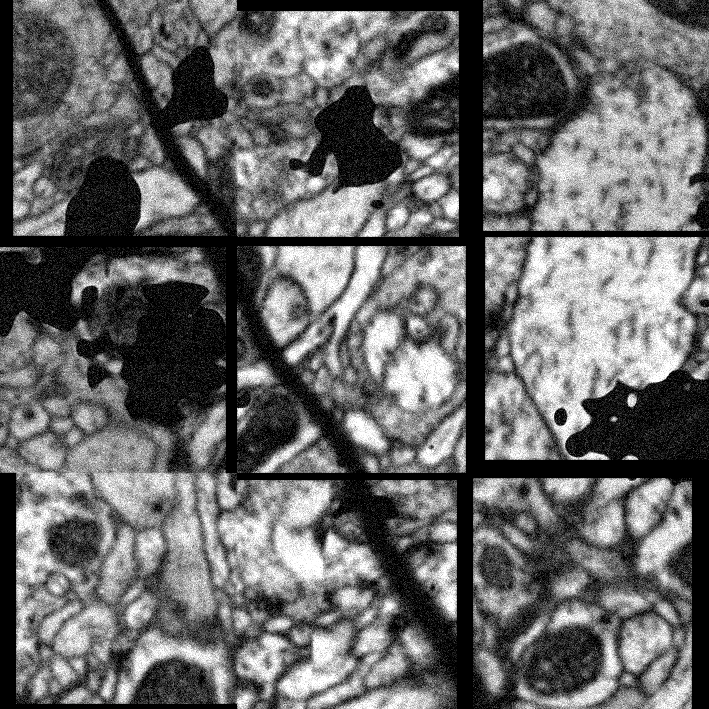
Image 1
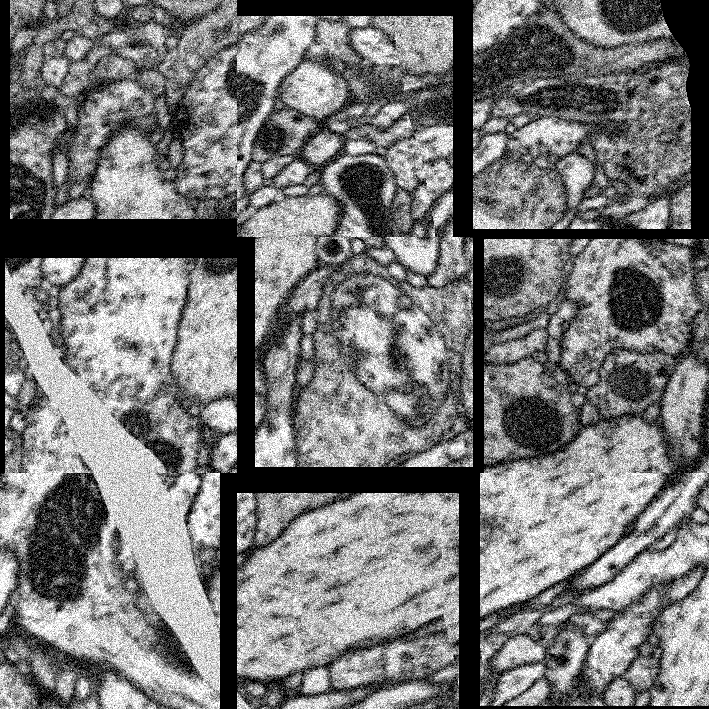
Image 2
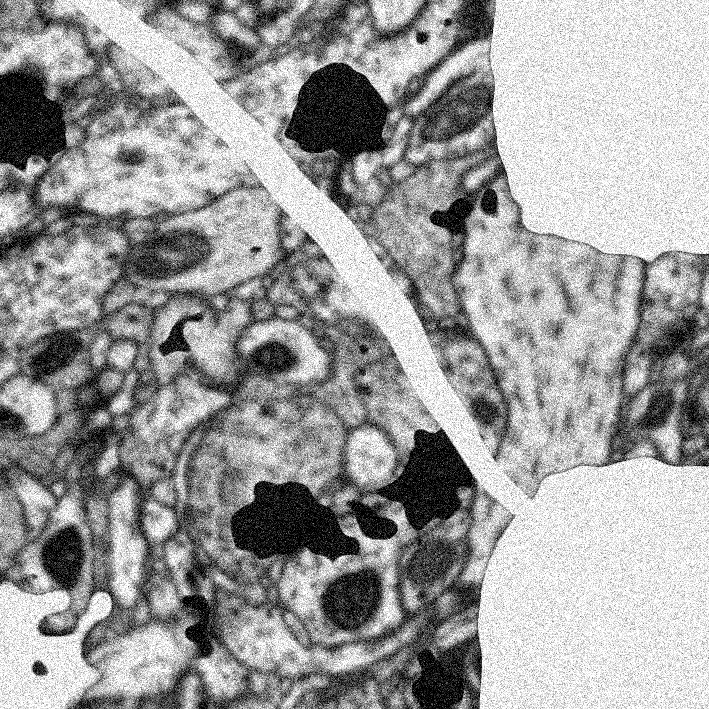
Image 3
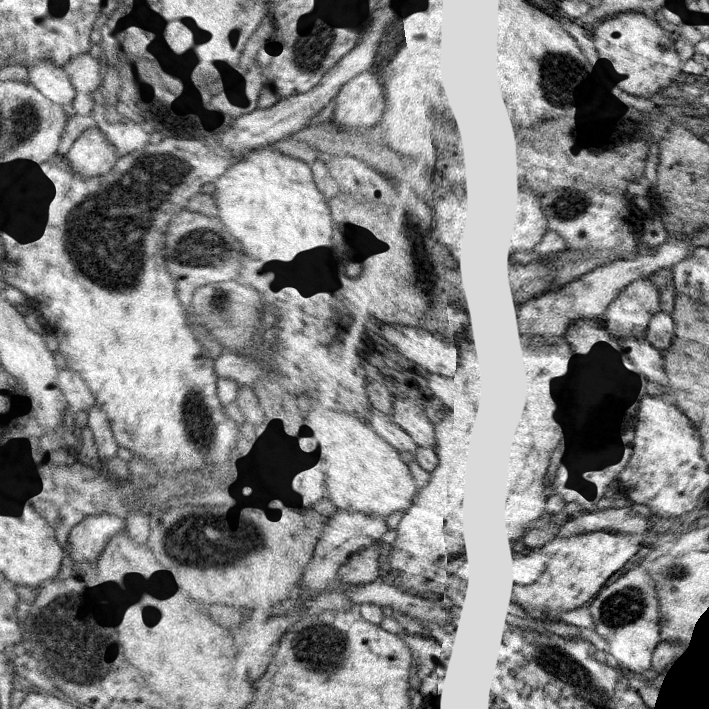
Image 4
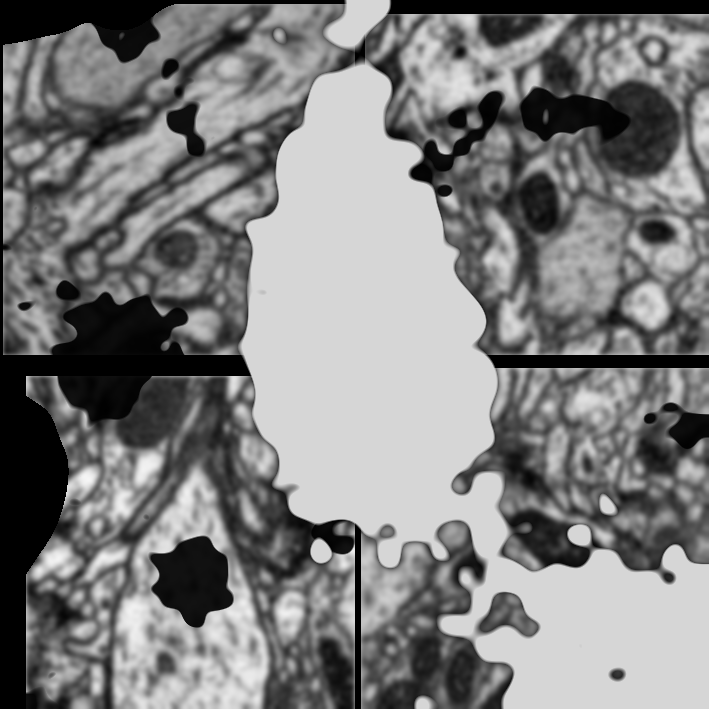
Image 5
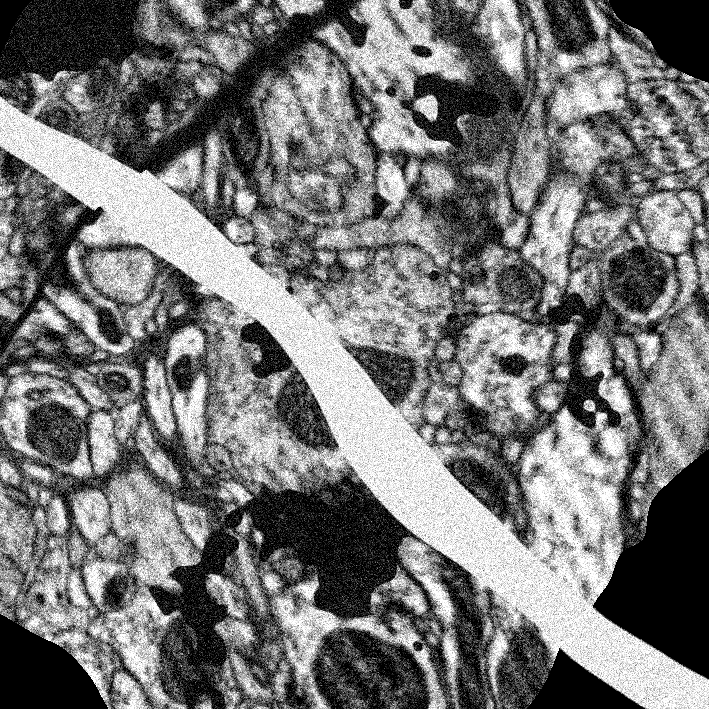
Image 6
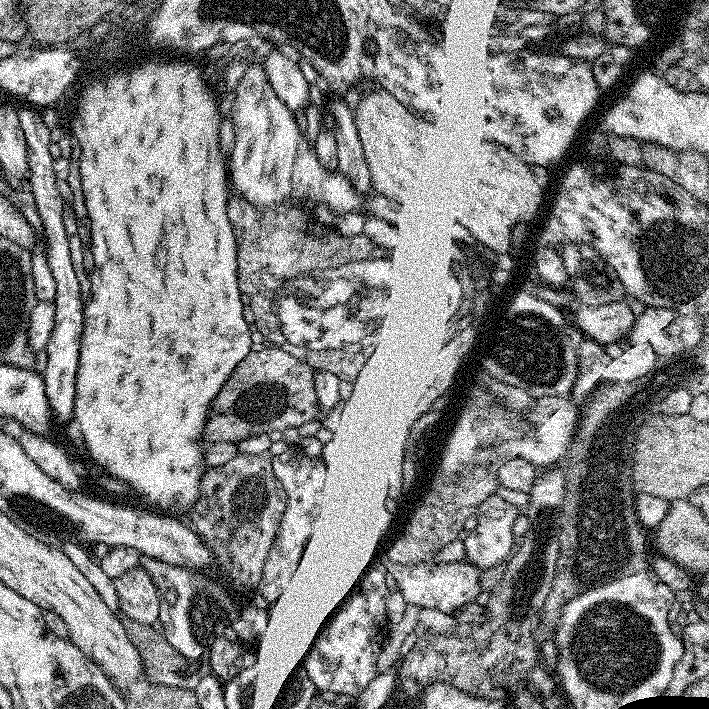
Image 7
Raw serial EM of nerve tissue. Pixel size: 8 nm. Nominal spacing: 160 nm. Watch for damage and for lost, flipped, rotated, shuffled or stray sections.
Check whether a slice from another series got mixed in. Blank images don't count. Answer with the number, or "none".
4

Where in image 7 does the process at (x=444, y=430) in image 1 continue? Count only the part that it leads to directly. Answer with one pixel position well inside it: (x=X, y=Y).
(x=327, y=384)

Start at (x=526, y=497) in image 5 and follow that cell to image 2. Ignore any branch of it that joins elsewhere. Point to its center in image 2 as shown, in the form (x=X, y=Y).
(x=64, y=263)

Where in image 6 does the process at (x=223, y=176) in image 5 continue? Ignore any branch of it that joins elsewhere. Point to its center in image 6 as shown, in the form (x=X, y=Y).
(x=548, y=245)

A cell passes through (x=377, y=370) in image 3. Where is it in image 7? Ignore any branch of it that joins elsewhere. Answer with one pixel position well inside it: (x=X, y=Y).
(x=273, y=393)

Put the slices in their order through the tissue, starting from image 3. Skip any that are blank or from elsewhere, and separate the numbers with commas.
3, 2, 7, 1, 6, 5

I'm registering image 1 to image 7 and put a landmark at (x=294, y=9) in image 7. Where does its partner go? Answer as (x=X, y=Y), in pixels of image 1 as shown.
(x=441, y=118)

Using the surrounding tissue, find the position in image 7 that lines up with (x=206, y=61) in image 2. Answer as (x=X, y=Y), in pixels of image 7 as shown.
(x=699, y=207)

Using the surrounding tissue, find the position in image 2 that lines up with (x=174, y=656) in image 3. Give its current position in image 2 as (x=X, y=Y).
(x=603, y=85)

